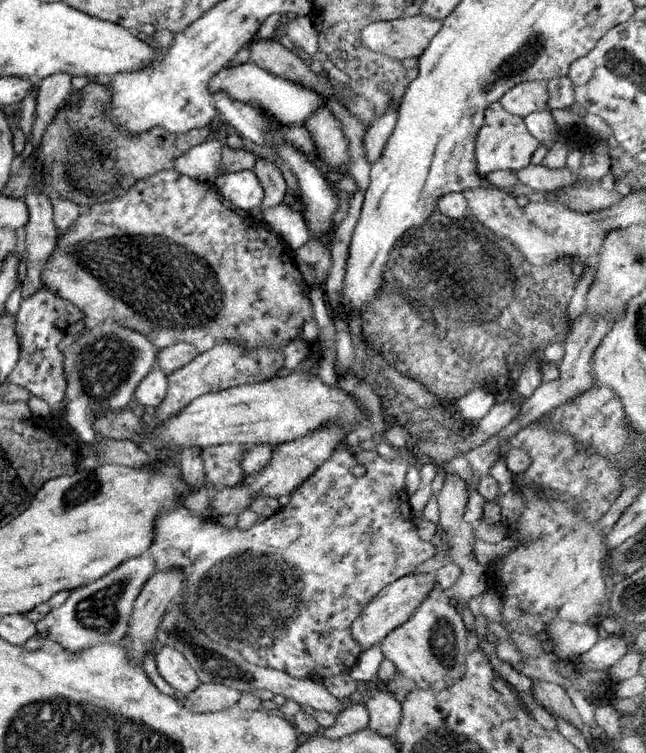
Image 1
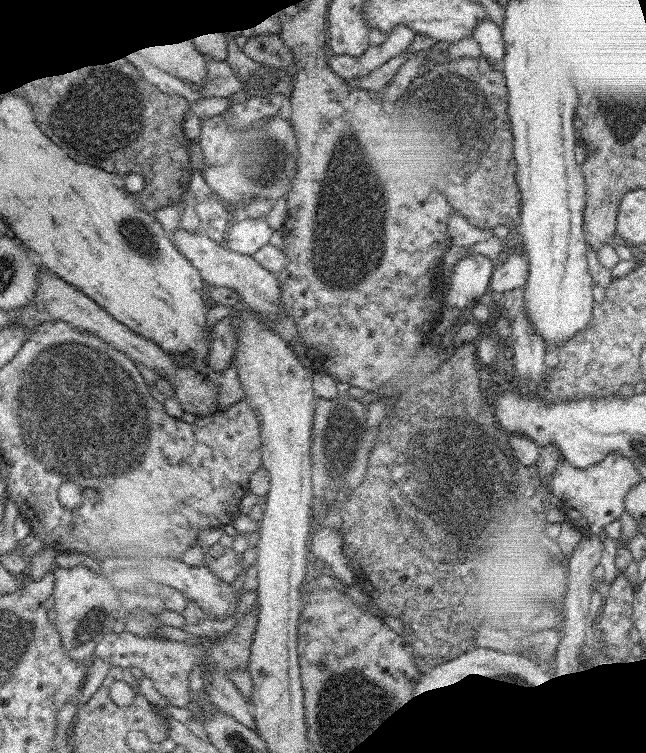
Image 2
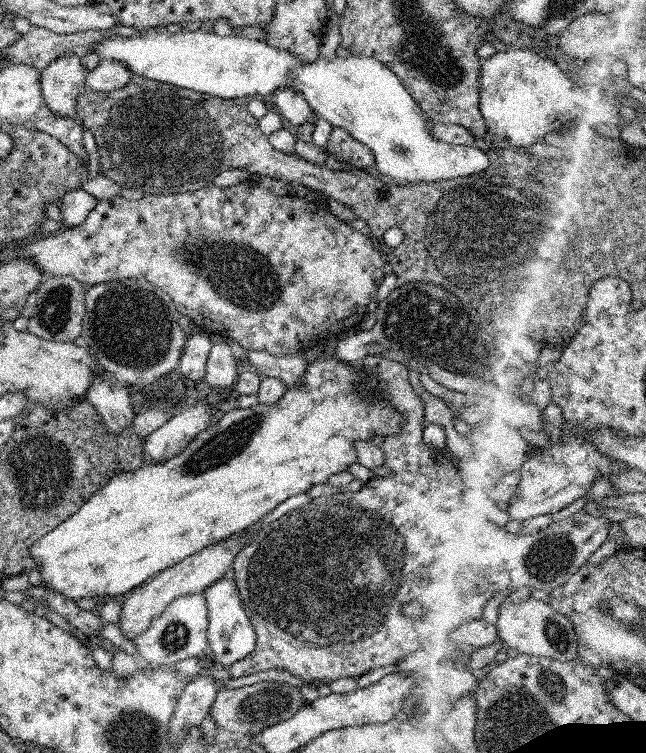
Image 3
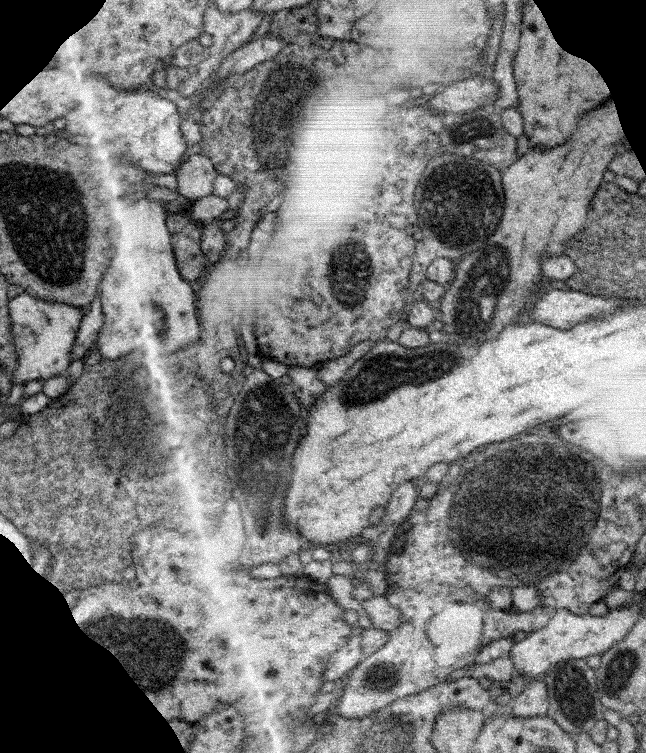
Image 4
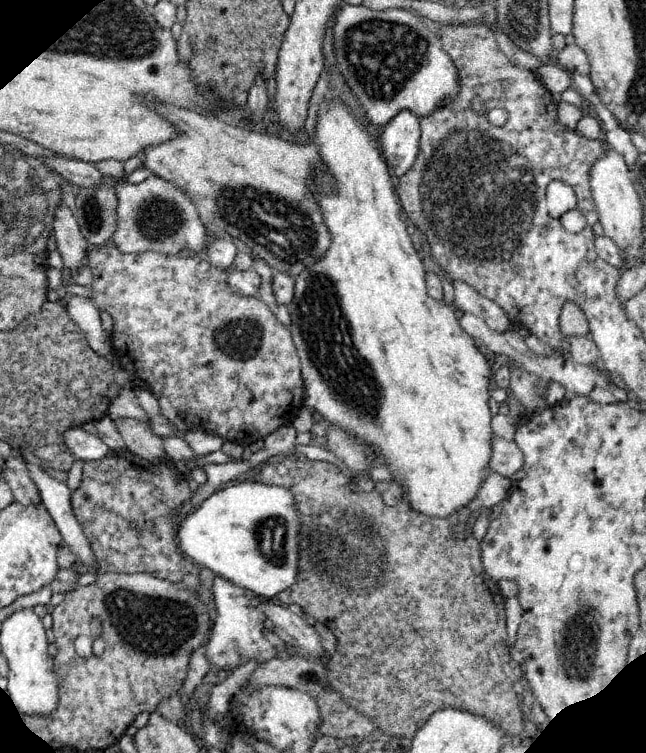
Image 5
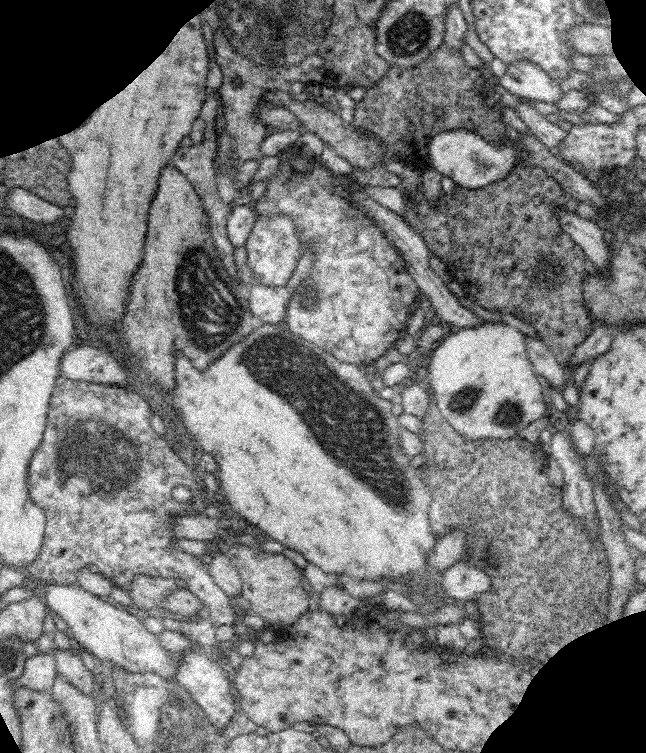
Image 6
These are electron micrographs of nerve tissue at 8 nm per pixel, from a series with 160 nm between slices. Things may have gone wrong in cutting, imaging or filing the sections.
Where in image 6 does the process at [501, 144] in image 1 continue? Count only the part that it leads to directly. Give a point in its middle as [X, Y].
[542, 360]

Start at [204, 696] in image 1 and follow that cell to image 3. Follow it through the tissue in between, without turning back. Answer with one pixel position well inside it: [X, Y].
[246, 711]

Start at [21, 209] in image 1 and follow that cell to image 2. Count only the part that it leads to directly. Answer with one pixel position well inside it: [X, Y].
[345, 24]

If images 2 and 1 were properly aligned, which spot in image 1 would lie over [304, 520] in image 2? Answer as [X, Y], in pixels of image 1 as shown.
[431, 426]

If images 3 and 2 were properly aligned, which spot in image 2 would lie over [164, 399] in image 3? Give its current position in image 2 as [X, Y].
[206, 210]

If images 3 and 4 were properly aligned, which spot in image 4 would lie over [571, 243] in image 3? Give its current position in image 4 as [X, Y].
[121, 481]

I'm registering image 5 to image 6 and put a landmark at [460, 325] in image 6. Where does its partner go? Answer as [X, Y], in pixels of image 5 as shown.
[226, 487]

